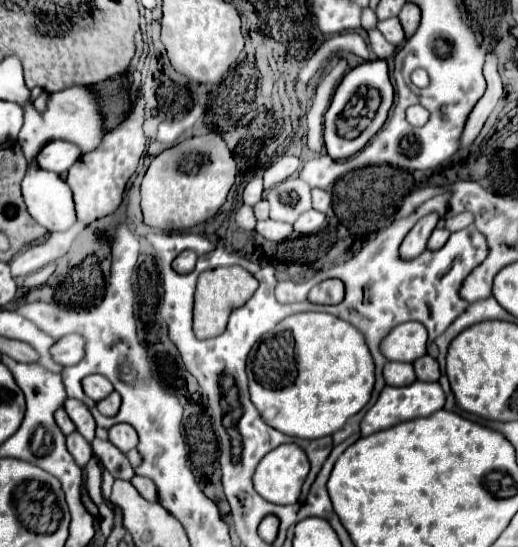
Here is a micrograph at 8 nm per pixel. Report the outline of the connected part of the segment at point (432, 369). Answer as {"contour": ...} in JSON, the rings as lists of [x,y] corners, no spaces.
{"contour":[[[423,355],[413,363],[415,375],[421,381],[439,381],[439,363],[431,355]]]}

